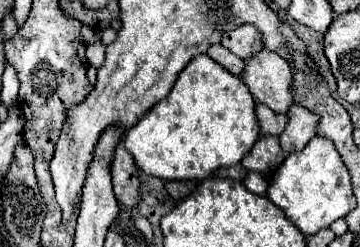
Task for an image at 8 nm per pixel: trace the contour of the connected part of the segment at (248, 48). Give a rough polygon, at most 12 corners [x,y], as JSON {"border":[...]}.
{"border":[[243,24],[221,44],[249,60],[261,50],[259,30]]}

